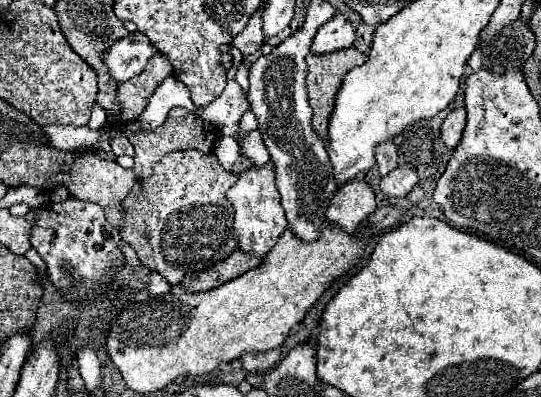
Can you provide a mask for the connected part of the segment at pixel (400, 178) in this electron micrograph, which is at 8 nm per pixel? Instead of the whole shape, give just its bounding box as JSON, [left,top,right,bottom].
[380,167,418,197]

